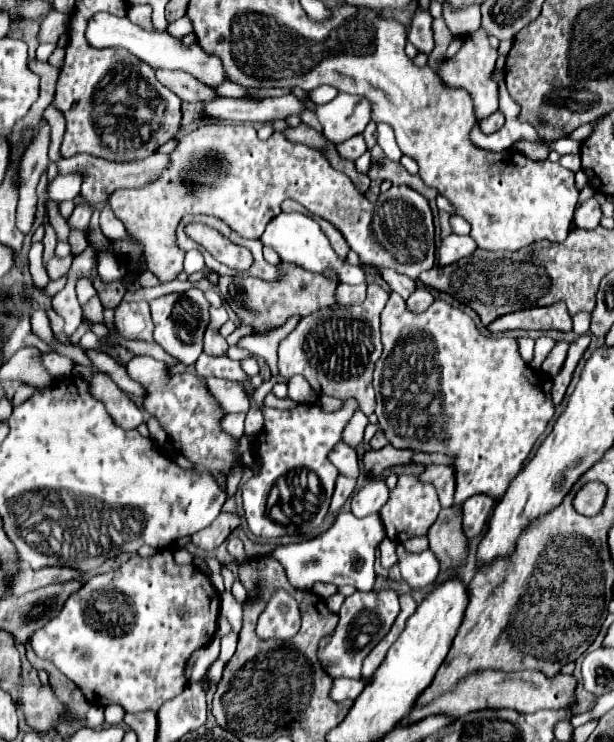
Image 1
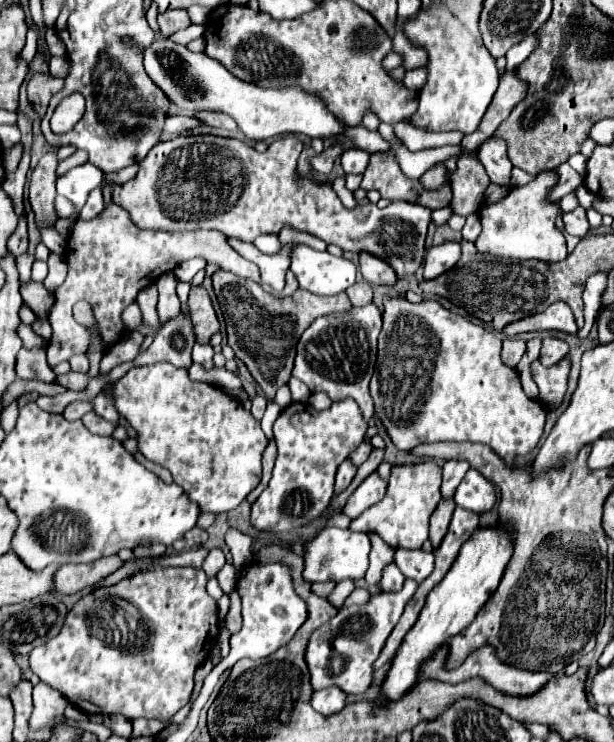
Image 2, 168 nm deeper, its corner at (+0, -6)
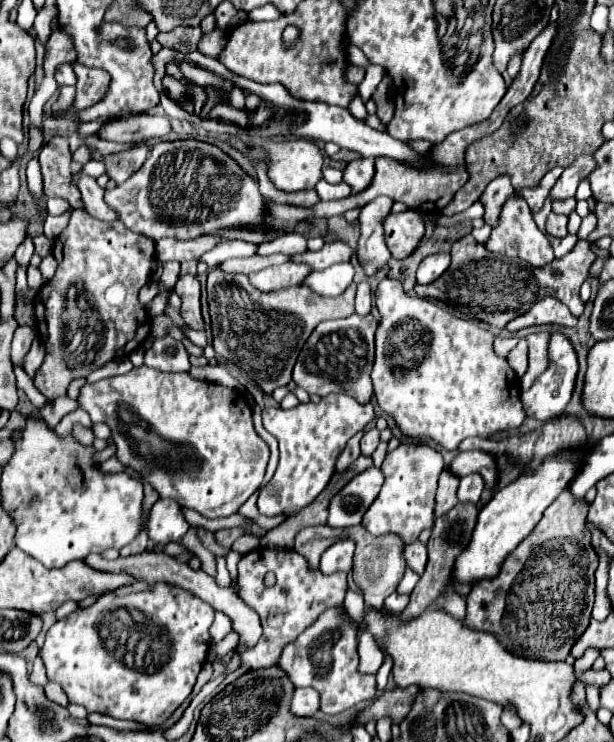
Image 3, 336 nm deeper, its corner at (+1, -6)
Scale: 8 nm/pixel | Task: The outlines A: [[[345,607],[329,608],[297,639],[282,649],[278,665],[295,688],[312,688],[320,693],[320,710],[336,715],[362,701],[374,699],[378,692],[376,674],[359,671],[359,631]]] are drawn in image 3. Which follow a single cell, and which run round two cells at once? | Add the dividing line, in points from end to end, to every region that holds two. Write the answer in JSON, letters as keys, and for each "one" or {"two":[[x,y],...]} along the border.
{"A":"one"}

